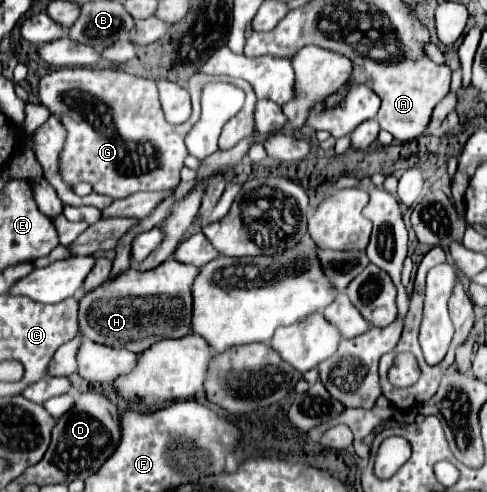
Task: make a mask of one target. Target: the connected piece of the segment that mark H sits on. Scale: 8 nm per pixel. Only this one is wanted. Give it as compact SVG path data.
M173 258L149 272L131 268L127 274L119 274L119 278L105 282L105 286L95 288L79 300L79 328L83 330L83 336L93 342L127 348L135 354L149 350L159 340L183 338L193 332L191 286L197 274L197 266L183 264Z

